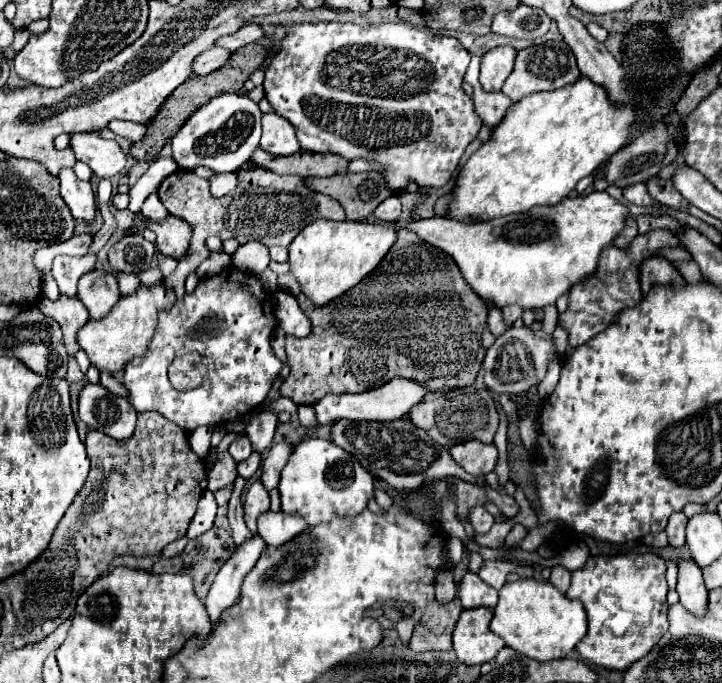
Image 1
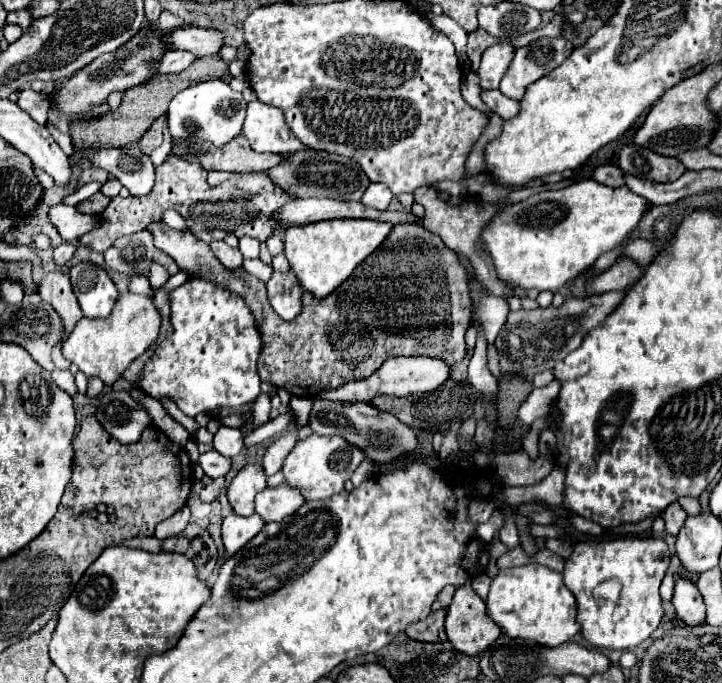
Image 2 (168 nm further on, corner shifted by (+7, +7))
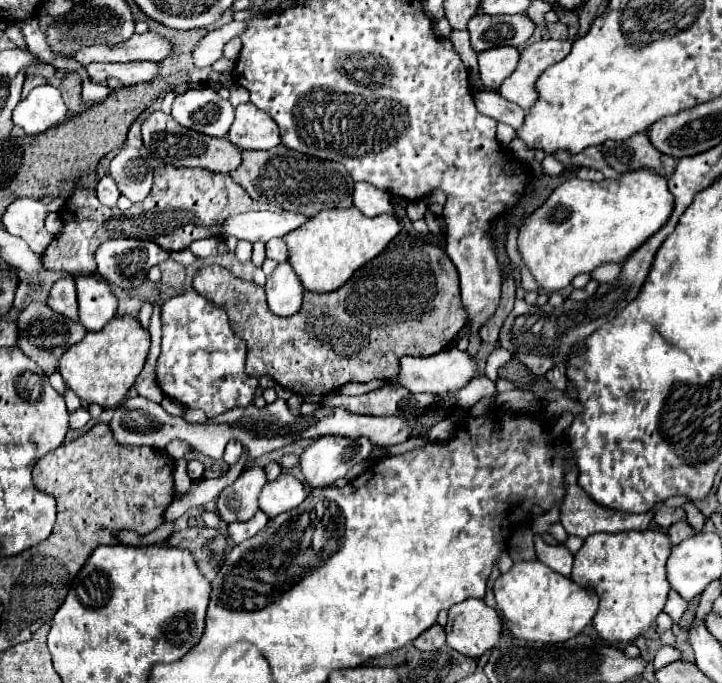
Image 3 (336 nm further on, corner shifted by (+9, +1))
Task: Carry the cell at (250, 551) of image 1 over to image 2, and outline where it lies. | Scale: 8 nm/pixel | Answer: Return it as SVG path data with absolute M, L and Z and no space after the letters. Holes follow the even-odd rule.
M229 514L223 520L225 556L233 556L233 552L237 552L237 548L243 548L243 544L247 544L247 540L251 540L257 532L261 532L263 526L265 526L265 522L259 514L253 514L247 518Z

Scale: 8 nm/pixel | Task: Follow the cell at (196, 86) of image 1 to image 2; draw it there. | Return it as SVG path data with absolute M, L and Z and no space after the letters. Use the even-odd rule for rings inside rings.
M205 56L195 60L189 68L185 68L179 74L157 74L153 76L149 82L139 84L135 88L127 88L123 92L121 98L121 106L117 110L109 110L105 116L99 118L87 118L87 120L71 120L69 124L69 134L73 138L73 148L75 152L81 152L85 148L123 148L129 142L139 140L145 130L149 130L149 126L153 124L155 118L159 118L161 114L165 114L169 100L181 92L183 88L189 88L195 82L205 82L205 80L213 80L213 78L221 78L227 72L227 64L223 60L219 60L217 56Z

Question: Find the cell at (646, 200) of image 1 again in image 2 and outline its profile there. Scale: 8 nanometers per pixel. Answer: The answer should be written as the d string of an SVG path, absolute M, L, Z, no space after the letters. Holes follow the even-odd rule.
M603 164L603 166L597 166L593 170L593 180L605 184L605 186L623 186L623 172L619 166L613 166L613 164Z

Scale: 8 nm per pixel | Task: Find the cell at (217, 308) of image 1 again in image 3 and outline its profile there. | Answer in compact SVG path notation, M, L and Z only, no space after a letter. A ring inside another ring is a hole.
M193 288L163 304L163 342L157 360L157 378L165 396L183 408L201 408L215 418L235 406L249 406L259 382L245 372L247 344L233 334L227 314L211 306Z

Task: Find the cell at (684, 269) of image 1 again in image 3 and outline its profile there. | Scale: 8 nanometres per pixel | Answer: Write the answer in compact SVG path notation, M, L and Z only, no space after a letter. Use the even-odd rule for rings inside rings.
M603 264L595 272L591 272L591 278L599 280L599 282L613 282L615 278L619 278L621 268L623 268L623 264Z

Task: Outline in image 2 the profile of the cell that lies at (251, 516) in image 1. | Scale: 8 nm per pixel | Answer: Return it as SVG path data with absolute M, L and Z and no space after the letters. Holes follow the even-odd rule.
M247 464L227 486L227 498L235 514L251 516L255 512L253 498L265 490L267 474L259 464Z

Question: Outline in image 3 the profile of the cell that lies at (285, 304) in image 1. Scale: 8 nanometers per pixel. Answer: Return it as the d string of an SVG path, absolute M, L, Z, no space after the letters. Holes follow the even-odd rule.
M279 264L267 278L267 304L275 316L293 316L301 308L303 286L289 264Z

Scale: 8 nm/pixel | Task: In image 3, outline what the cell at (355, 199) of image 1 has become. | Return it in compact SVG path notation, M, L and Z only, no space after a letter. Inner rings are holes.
M287 146L271 148L269 152L243 150L243 164L231 172L231 178L243 186L249 196L263 204L275 204L291 212L303 212L315 216L321 210L333 208L351 208L353 206L353 178L347 174L341 162L319 160Z

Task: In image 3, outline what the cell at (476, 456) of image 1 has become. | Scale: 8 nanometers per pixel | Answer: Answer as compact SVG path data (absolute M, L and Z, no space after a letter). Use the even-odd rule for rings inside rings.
M495 348L495 350L489 354L489 358L487 358L487 370L485 370L487 378L493 380L493 382L497 382L497 378L499 378L499 374L497 374L499 368L505 366L509 360L511 360L511 354L509 354L507 350Z

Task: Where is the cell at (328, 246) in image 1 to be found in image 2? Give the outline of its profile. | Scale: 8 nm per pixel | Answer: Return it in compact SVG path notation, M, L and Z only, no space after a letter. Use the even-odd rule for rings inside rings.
M335 218L305 224L301 228L289 228L289 232L285 232L285 256L303 290L313 292L313 296L329 296L329 292L333 292L343 280L347 280L349 274L357 268L357 264L361 264L389 236L391 228L393 224L389 222L369 218Z

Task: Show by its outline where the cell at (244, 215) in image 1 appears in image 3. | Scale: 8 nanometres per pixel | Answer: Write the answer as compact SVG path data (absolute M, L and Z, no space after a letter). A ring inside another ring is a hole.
M159 166L155 168L151 194L125 212L119 208L101 206L101 202L95 198L95 190L77 190L59 212L65 228L45 250L43 264L51 270L65 270L73 276L91 274L95 272L95 250L113 236L151 240L169 252L185 250L193 240L221 236L219 222L251 210L253 204L255 202L251 196L239 184L235 184L229 174L209 174L209 170L199 168Z

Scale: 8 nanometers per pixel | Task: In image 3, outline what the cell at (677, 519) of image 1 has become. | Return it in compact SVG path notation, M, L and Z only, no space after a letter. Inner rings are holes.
M679 520L679 522L673 522L673 524L669 526L667 534L669 534L669 538L671 538L673 544L679 544L679 542L683 542L685 538L693 536L695 532L693 532L693 528L691 528L685 520Z

